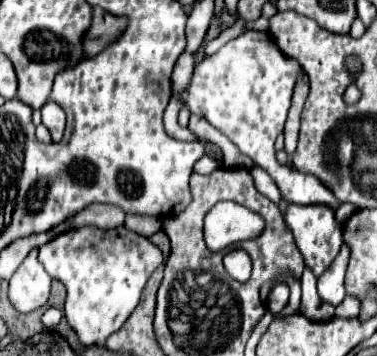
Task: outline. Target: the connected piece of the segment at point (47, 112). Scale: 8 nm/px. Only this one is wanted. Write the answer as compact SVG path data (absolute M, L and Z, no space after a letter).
M49 100L49 102L41 108L41 116L43 116L43 124L45 124L45 126L49 128L49 132L51 132L53 142L59 142L61 136L63 136L63 130L65 130L65 112L63 112L63 108L61 108L57 102Z

